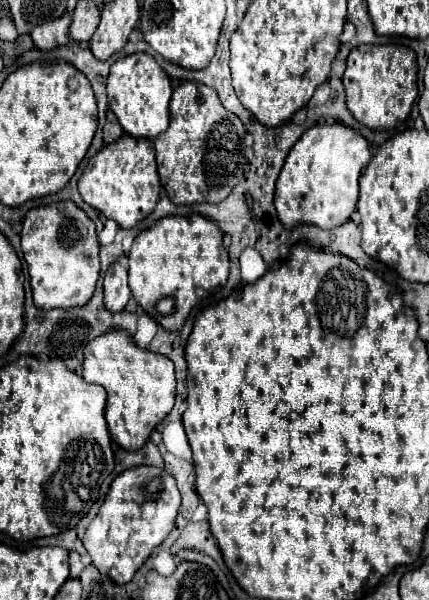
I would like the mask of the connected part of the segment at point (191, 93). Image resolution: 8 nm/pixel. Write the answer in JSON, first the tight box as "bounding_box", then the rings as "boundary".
{"bounding_box":[153,82,247,204],"boundary":[[[183,82],[171,98],[171,120],[167,132],[153,142],[161,184],[173,204],[221,202],[241,180],[247,164],[243,150],[245,126],[237,116],[227,112],[217,92],[199,82]]]}

